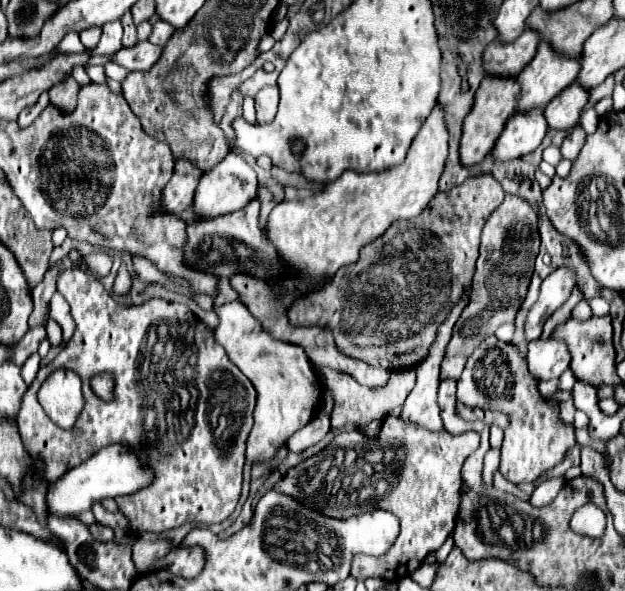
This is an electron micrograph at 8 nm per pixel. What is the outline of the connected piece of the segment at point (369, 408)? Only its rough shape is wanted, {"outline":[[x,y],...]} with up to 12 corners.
{"outline":[[318,368],[332,392],[332,430],[362,428],[402,408],[414,368],[392,372],[386,388]]}

